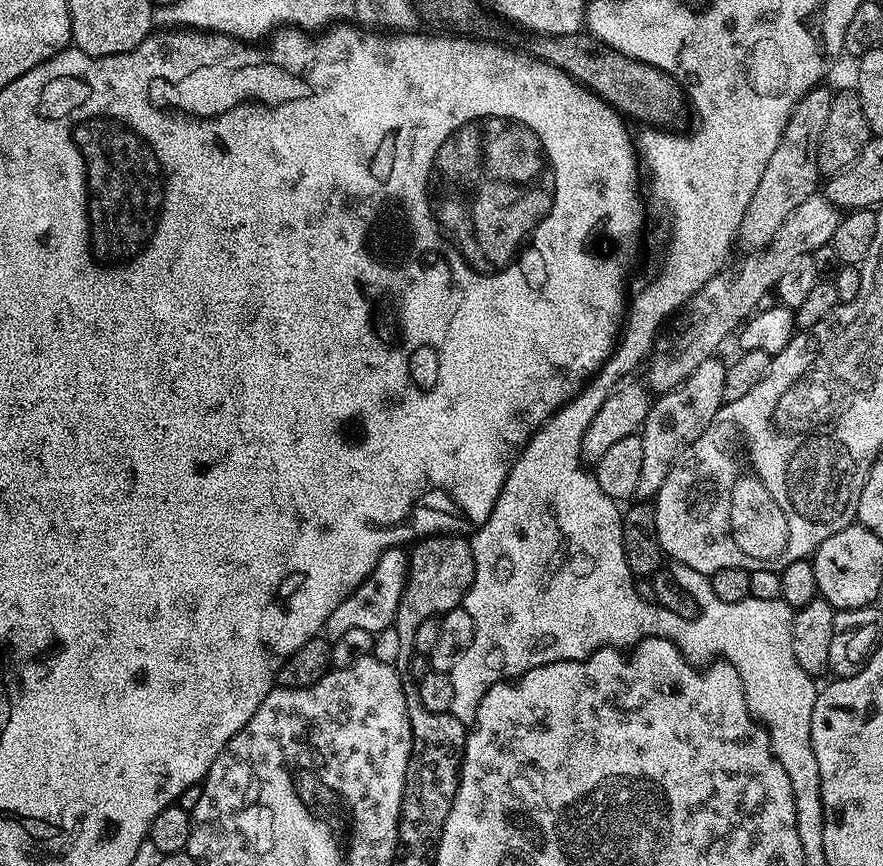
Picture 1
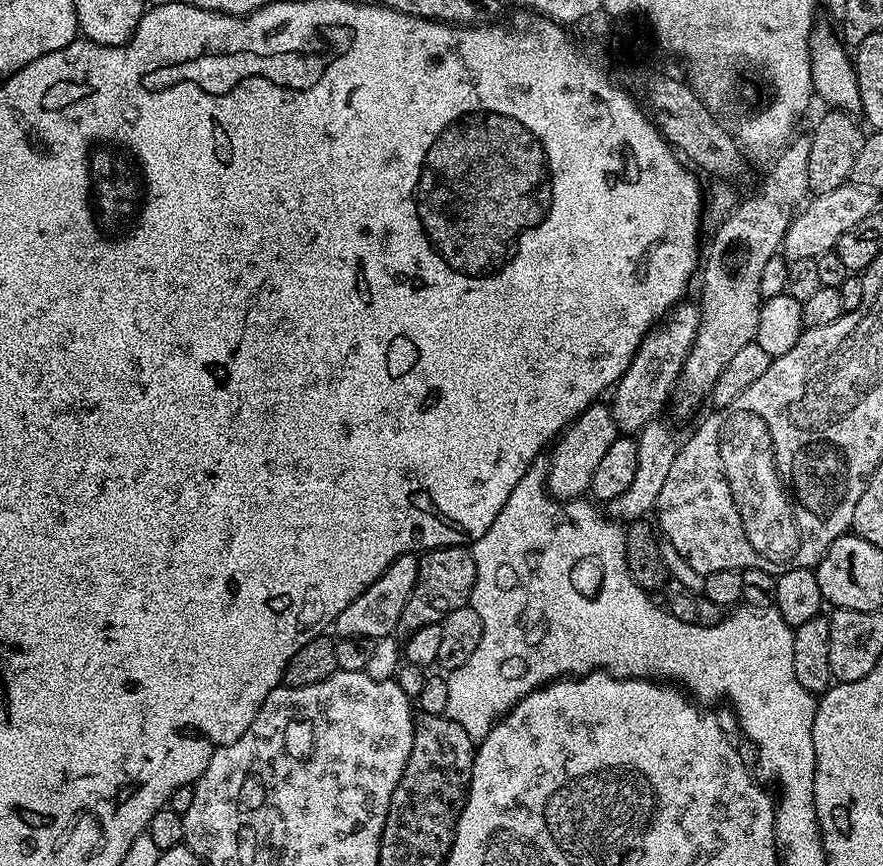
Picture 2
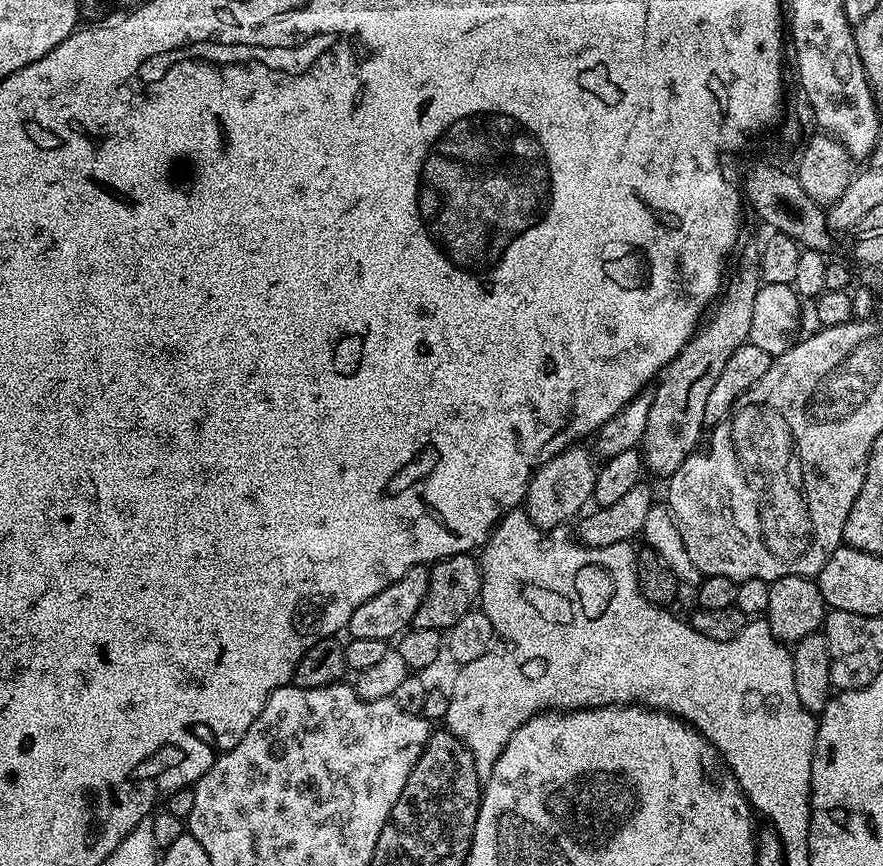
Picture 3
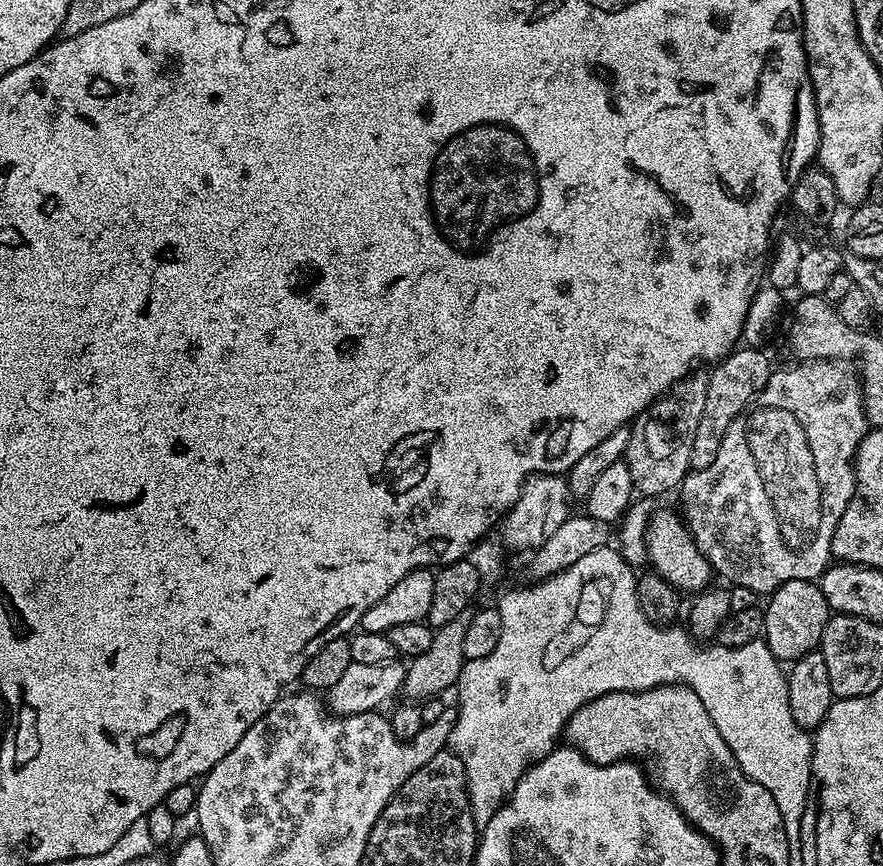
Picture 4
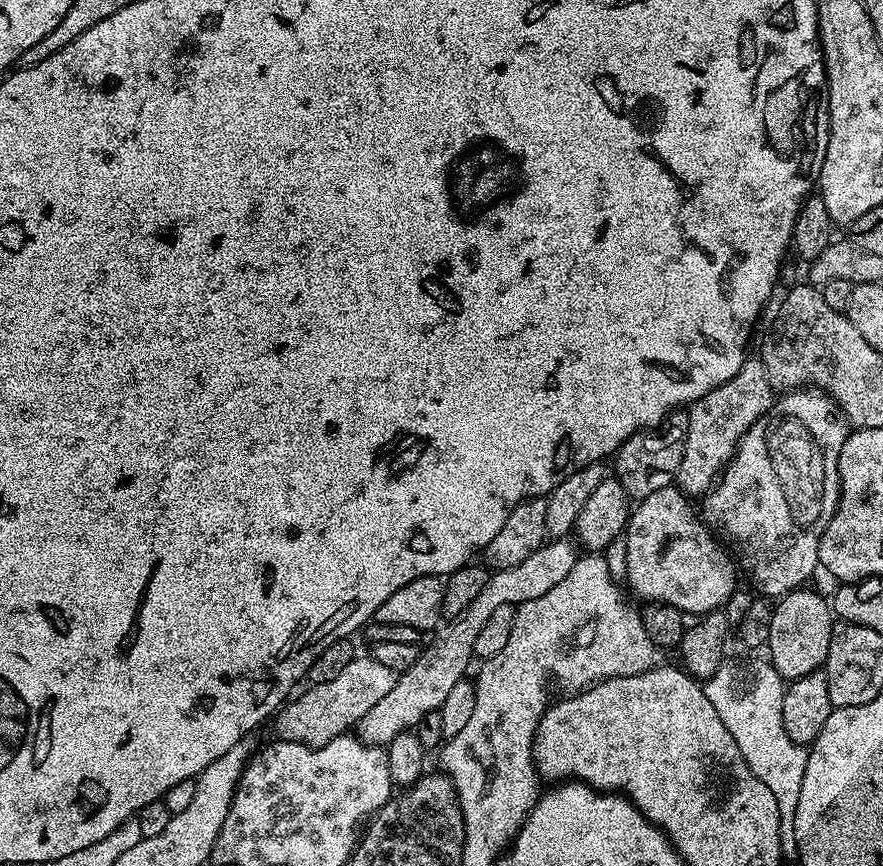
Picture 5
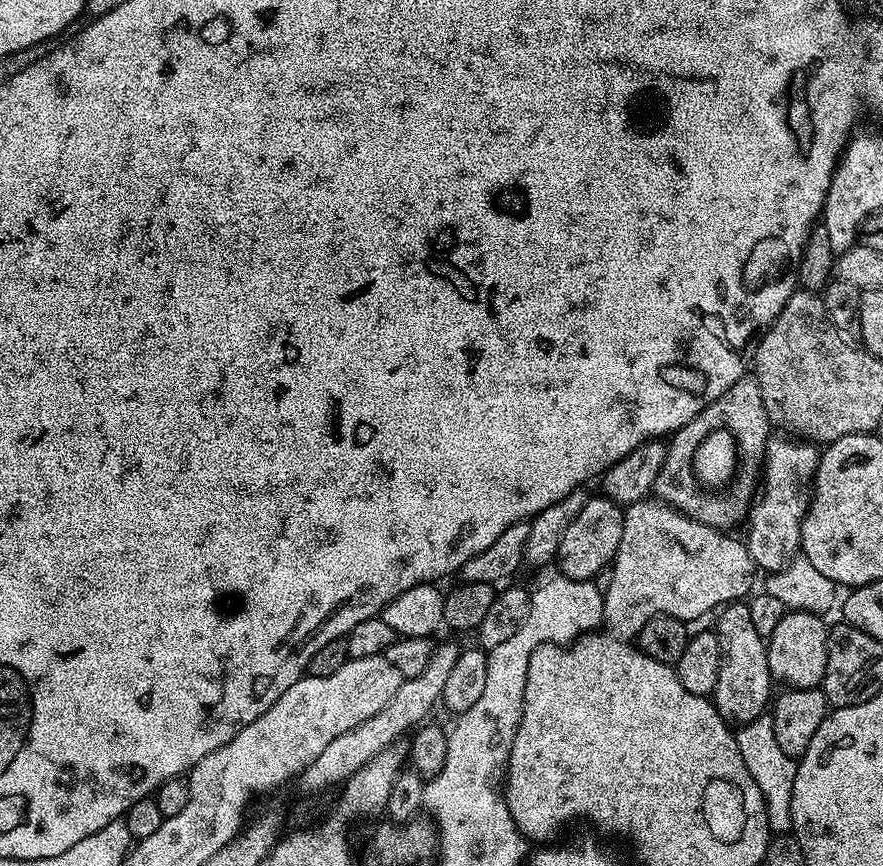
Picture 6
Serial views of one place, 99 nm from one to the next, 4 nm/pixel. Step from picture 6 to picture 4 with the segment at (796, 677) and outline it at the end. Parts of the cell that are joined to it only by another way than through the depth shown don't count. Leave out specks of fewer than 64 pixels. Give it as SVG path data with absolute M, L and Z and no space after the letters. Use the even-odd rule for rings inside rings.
M795 580L778 586L767 597L768 605L763 605L763 641L781 662L795 662L806 654L817 651L820 639L828 625L830 609L822 594L819 583L810 580Z

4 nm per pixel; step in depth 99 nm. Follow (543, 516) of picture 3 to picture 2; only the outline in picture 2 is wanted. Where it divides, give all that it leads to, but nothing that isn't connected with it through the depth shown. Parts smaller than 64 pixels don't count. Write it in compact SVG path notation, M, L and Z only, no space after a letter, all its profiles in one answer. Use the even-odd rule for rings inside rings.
M597 402L588 407L577 420L572 421L555 441L551 449L552 460L548 465L546 487L554 500L579 500L591 489L598 462L606 455L606 450L616 440L618 429L607 403ZM556 448L556 449L555 449Z

